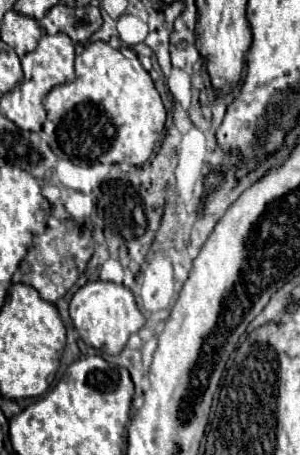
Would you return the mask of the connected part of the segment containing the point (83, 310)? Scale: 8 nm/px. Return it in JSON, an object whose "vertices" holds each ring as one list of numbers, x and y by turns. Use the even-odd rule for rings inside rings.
{"vertices":[[89,281,85,283,69,303,69,315,79,331,81,339,109,355,119,355,127,345,131,333,137,333,145,325,145,317,135,305,133,293,125,285,107,283,107,281]]}

